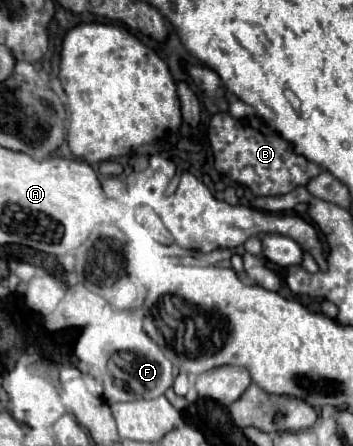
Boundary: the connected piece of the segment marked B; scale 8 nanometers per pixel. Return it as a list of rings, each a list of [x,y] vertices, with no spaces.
[[[217,112],[209,124],[209,144],[215,158],[215,170],[247,186],[255,196],[281,196],[297,186],[305,186],[321,168],[293,152],[293,144],[267,128],[251,130],[249,120],[237,120],[227,112]]]

